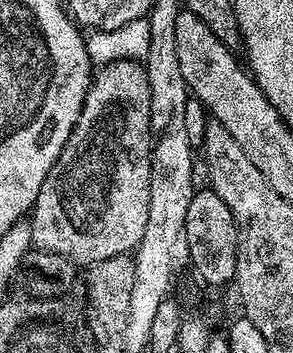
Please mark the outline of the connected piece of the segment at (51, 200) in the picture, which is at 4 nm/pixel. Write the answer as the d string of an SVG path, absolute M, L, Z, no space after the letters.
M139 60L114 61L97 68L88 86L88 94L84 96L82 111L78 115L76 125L68 140L68 146L60 152L54 167L50 167L48 177L38 191L38 199L32 207L30 220L32 222L32 243L37 250L57 253L68 258L80 267L100 265L113 257L119 259L131 254L140 244L142 235L146 231L146 219L150 215L150 179L152 178L152 124L150 123L150 83L148 70Z

